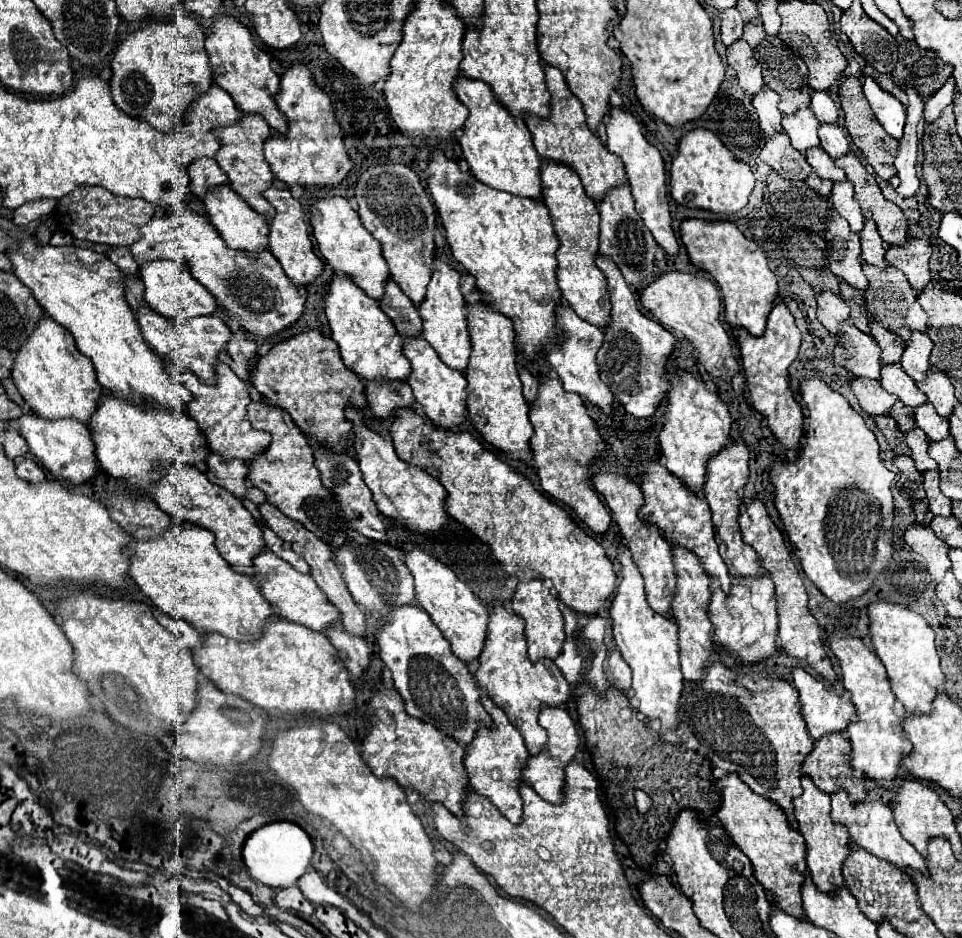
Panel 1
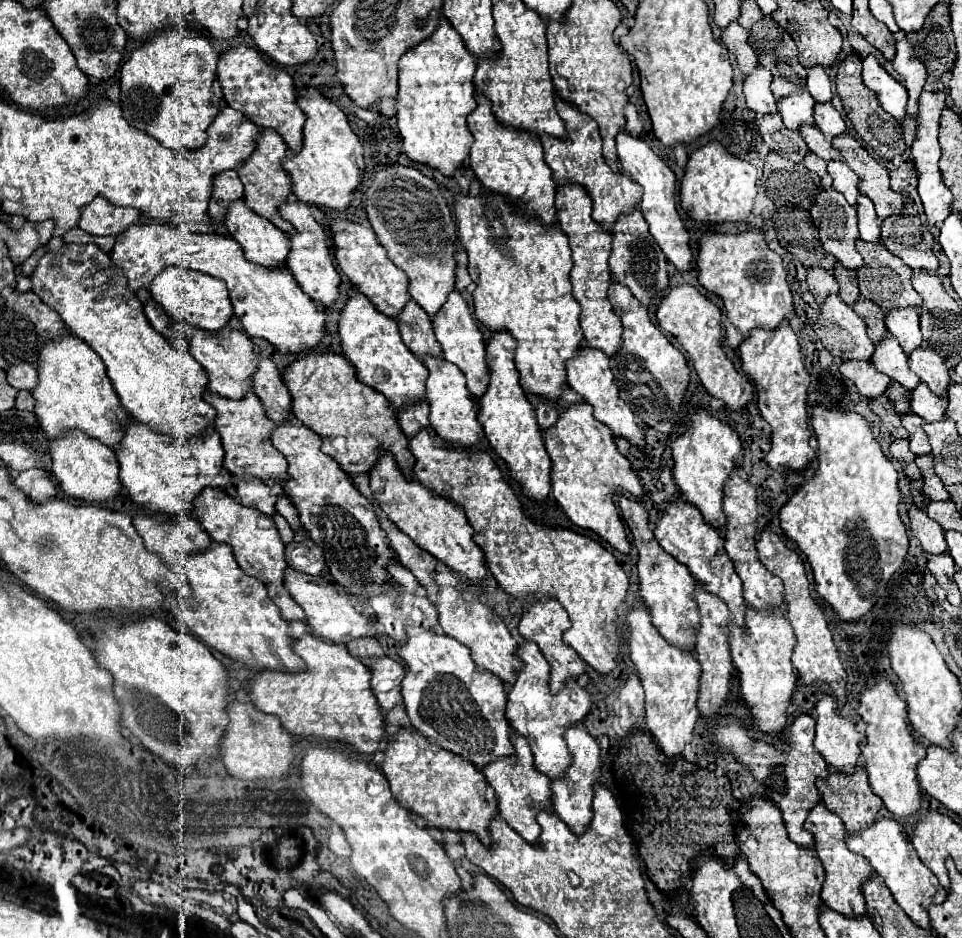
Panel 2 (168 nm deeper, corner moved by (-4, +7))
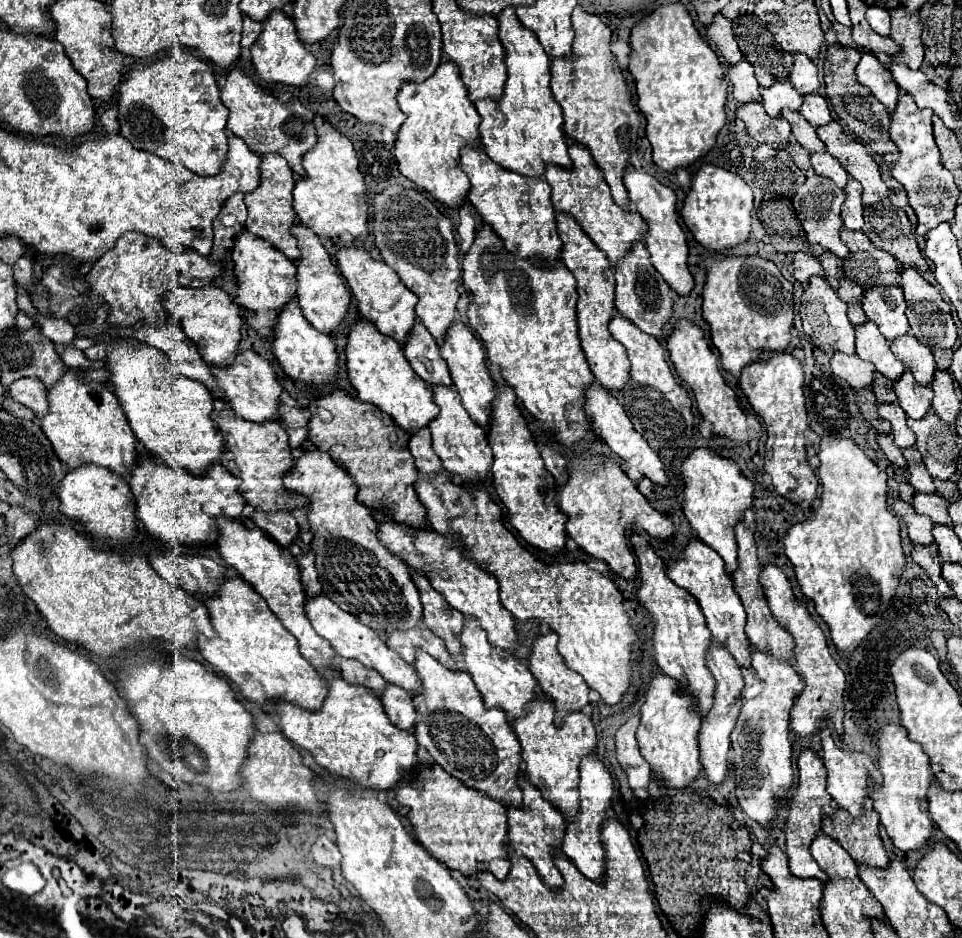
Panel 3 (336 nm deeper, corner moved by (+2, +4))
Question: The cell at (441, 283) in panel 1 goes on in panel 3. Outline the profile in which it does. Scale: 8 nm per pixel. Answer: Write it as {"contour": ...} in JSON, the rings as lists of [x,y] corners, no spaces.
{"contour":[[[456,322],[448,330],[446,340],[440,346],[440,352],[442,352],[442,358],[446,360],[446,364],[450,368],[450,376],[452,376],[454,388],[458,390],[458,394],[462,398],[462,404],[468,410],[470,418],[480,428],[488,430],[490,428],[490,420],[492,420],[492,402],[496,398],[496,392],[494,392],[494,380],[490,378],[488,366],[484,364],[486,362],[486,354],[484,354],[484,348],[482,348],[480,340],[462,322]]]}

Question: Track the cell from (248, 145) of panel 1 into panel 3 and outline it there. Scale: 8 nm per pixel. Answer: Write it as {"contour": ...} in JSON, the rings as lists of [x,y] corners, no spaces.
{"contour":[[[268,154],[262,156],[260,162],[262,170],[262,182],[256,192],[250,192],[244,196],[244,202],[248,206],[248,220],[246,220],[246,230],[252,232],[254,236],[270,242],[276,250],[280,250],[288,260],[298,262],[300,260],[300,250],[296,246],[296,238],[290,234],[290,226],[296,224],[296,212],[292,208],[292,188],[296,184],[294,172],[290,170],[288,162],[280,154]]]}

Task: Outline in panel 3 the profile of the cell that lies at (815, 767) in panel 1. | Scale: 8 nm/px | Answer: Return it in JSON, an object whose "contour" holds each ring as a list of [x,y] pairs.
{"contour":[[[836,810],[832,818],[824,818],[822,832],[836,840],[856,864],[870,868],[888,868],[890,854],[884,850],[878,834],[878,814],[864,812],[860,820],[852,820],[848,812]]]}

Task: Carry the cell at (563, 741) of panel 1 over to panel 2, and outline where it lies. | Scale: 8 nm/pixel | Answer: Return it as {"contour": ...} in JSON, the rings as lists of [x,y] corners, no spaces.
{"contour":[[[582,725],[566,727],[564,737],[566,737],[566,745],[572,755],[572,765],[566,769],[566,773],[562,777],[558,777],[550,783],[552,805],[554,805],[554,811],[558,813],[558,817],[562,817],[562,821],[566,821],[574,833],[582,833],[582,829],[586,829],[586,825],[590,823],[590,817],[592,817],[592,797],[594,797],[592,785],[600,779],[598,771],[602,765],[600,749]]]}

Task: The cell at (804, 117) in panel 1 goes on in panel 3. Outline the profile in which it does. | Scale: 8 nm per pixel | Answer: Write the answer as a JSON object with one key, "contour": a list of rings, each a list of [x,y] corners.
{"contour":[[[774,80],[770,88],[762,90],[762,106],[768,112],[768,116],[780,116],[780,110],[784,106],[792,110],[800,110],[802,96],[794,90],[790,80]]]}

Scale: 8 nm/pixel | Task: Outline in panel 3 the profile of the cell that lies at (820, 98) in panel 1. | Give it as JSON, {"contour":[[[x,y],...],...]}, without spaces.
{"contour":[[[794,54],[794,64],[792,64],[792,70],[790,70],[790,80],[792,80],[794,88],[800,94],[816,92],[818,86],[820,86],[818,70],[816,70],[814,62],[808,56],[804,56],[804,54]]]}

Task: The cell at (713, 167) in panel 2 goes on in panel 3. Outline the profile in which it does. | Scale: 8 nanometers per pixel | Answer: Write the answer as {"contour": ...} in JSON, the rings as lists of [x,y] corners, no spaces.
{"contour":[[[704,164],[692,178],[692,188],[684,200],[682,218],[688,230],[694,234],[696,242],[700,242],[708,250],[724,252],[750,238],[752,200],[754,200],[752,190],[740,176],[720,166]]]}

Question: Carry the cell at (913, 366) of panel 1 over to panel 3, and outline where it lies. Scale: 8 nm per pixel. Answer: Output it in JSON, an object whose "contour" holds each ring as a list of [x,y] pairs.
{"contour":[[[874,286],[866,290],[862,296],[862,310],[868,316],[868,320],[872,320],[880,328],[886,340],[894,340],[896,336],[902,336],[904,332],[908,332],[908,320],[904,314],[906,302],[904,302],[904,294],[900,286]]]}

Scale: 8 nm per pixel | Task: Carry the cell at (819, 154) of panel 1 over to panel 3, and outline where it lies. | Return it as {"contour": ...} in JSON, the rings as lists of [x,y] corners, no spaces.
{"contour":[[[784,108],[784,110],[782,110],[782,116],[790,122],[790,126],[792,126],[792,136],[794,136],[806,150],[818,152],[818,150],[824,150],[824,148],[826,148],[826,146],[822,144],[822,140],[818,138],[816,128],[810,126],[800,112],[794,112],[794,110],[790,110],[790,108]]]}

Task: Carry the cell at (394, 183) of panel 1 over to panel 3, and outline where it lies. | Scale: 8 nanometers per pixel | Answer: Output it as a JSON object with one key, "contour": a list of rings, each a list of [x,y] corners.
{"contour":[[[390,186],[374,196],[372,232],[384,262],[392,266],[402,284],[420,298],[416,304],[418,318],[434,340],[442,342],[446,332],[456,324],[456,304],[460,298],[460,262],[452,222],[440,214],[434,202],[422,192]]]}

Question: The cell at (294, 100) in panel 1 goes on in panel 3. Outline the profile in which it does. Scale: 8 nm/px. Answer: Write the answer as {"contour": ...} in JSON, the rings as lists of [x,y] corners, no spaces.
{"contour":[[[322,122],[318,128],[318,144],[304,156],[306,176],[296,182],[294,188],[294,210],[300,224],[308,226],[318,238],[338,240],[344,232],[352,234],[354,240],[368,236],[368,202],[366,202],[366,184],[360,174],[356,152],[352,142],[336,132],[328,122]]]}

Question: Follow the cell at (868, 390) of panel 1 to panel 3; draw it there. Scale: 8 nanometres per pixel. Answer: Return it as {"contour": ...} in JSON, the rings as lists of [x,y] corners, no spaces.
{"contour":[[[836,352],[830,360],[832,372],[836,376],[840,376],[842,380],[846,380],[852,388],[860,390],[872,384],[874,378],[874,366],[862,358],[858,358],[856,354],[844,354],[844,352]]]}

